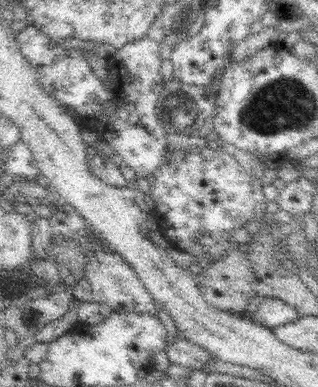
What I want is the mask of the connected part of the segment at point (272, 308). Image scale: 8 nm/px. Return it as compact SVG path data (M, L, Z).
M263 298L255 303L257 308L252 315L255 317L255 323L266 327L274 328L291 321L299 321L300 315L293 306L288 305L276 298Z

